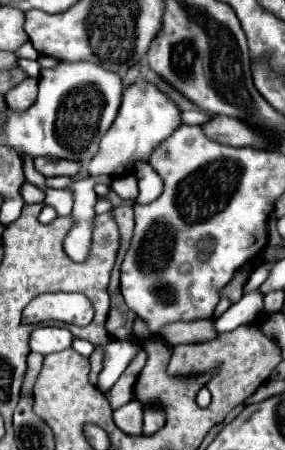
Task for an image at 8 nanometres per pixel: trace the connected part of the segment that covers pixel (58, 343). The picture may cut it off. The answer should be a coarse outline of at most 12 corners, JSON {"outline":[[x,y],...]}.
{"outline":[[41,326],[31,334],[31,350],[53,354],[71,348],[67,328]]}

